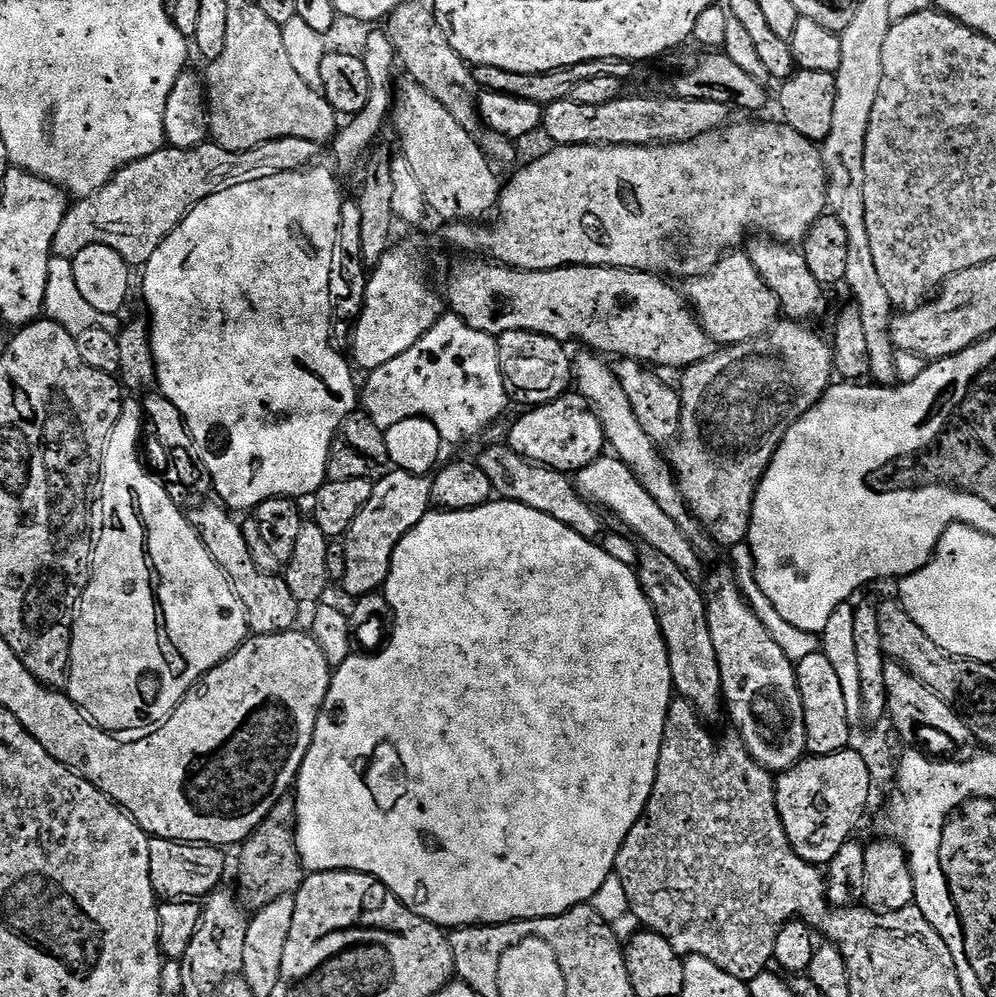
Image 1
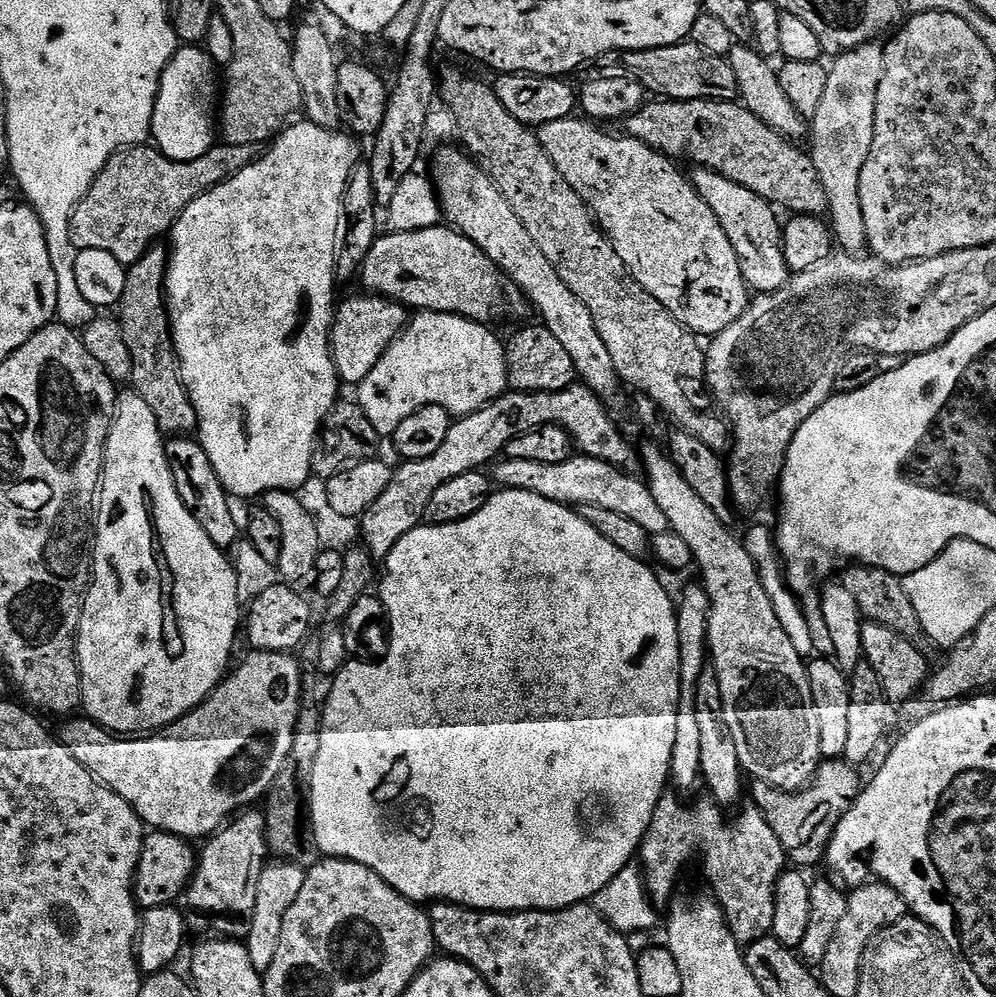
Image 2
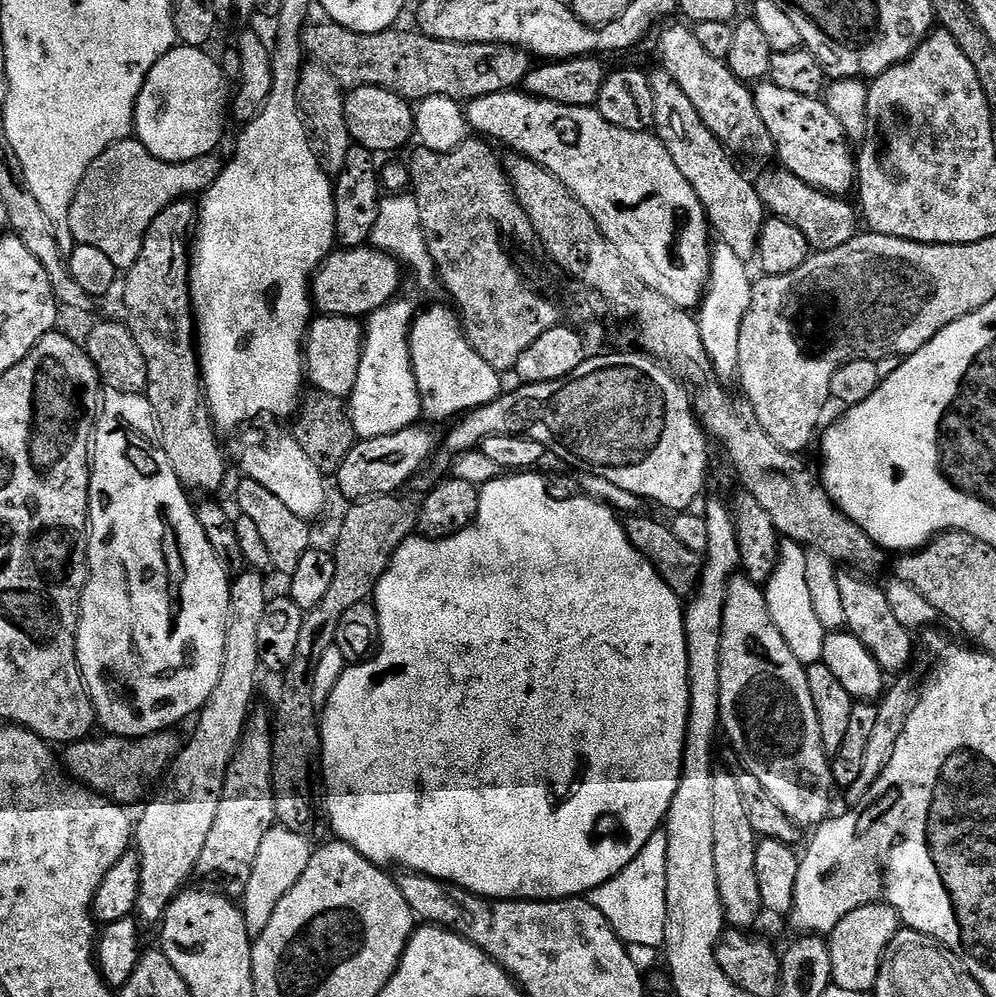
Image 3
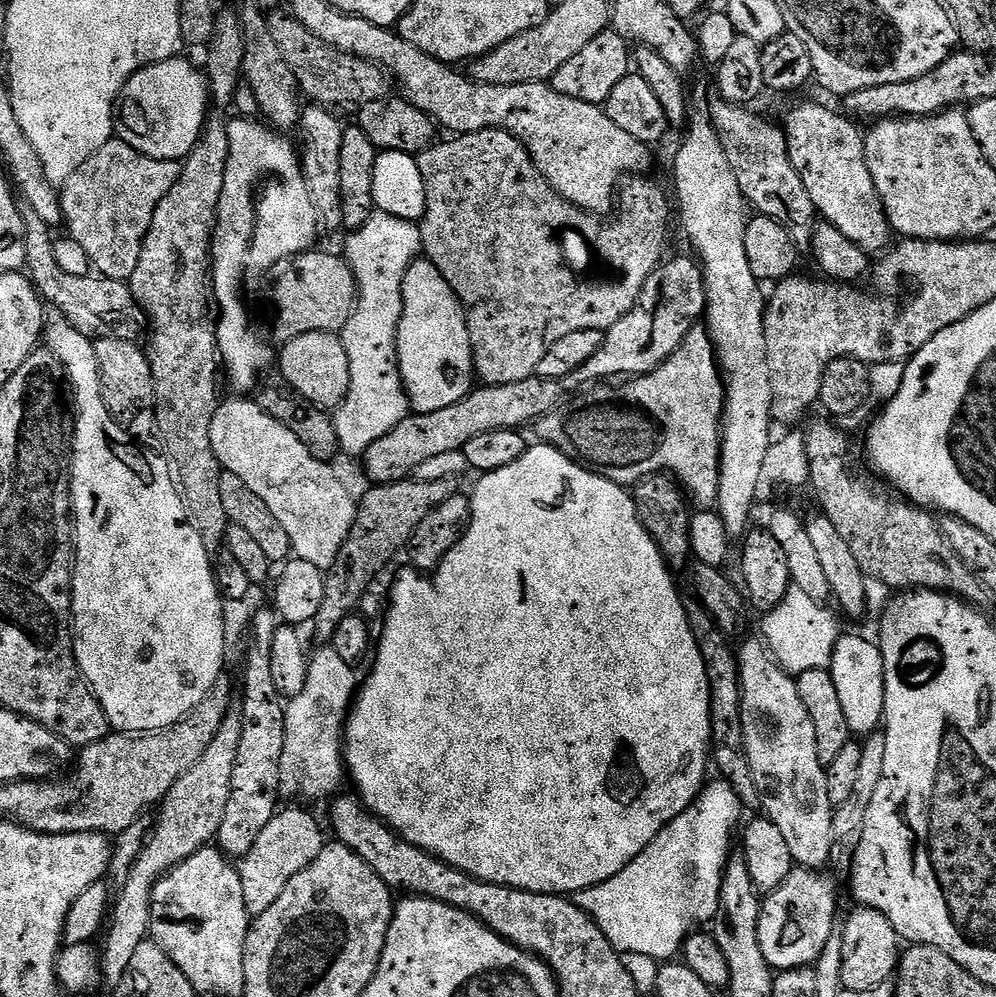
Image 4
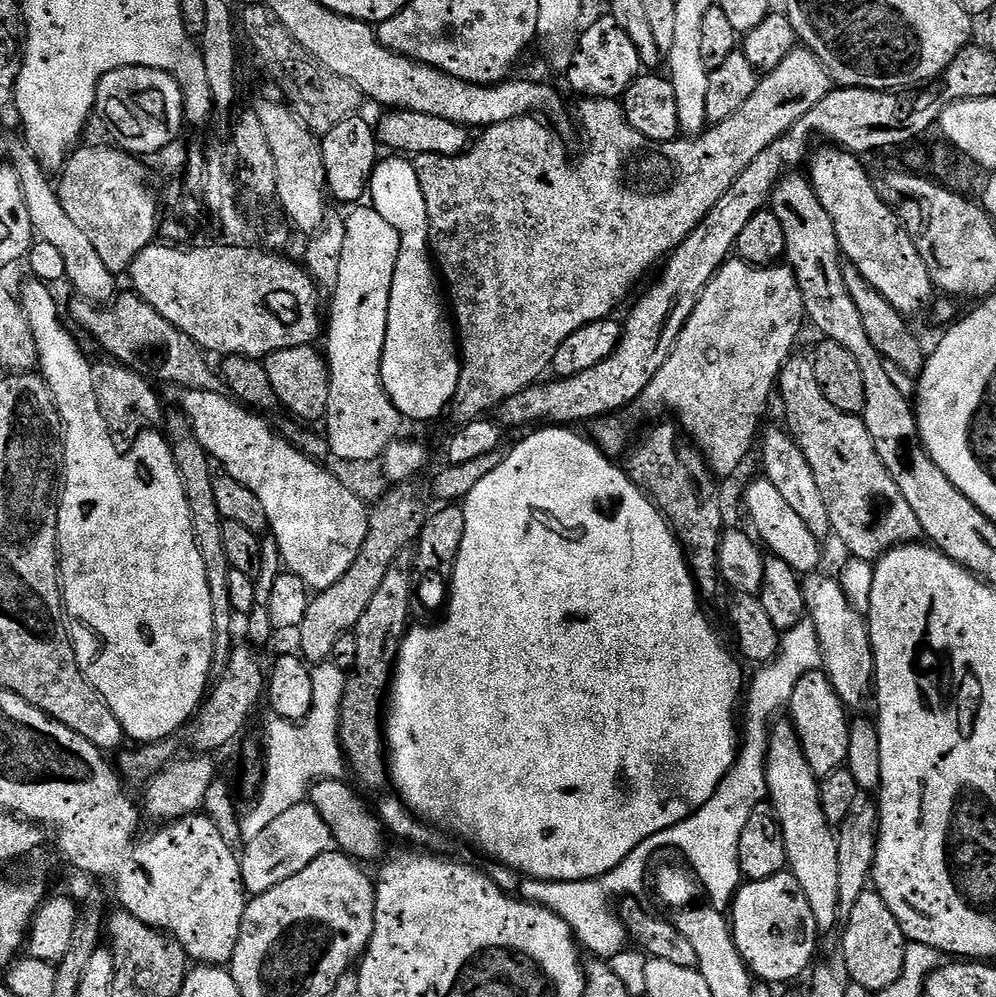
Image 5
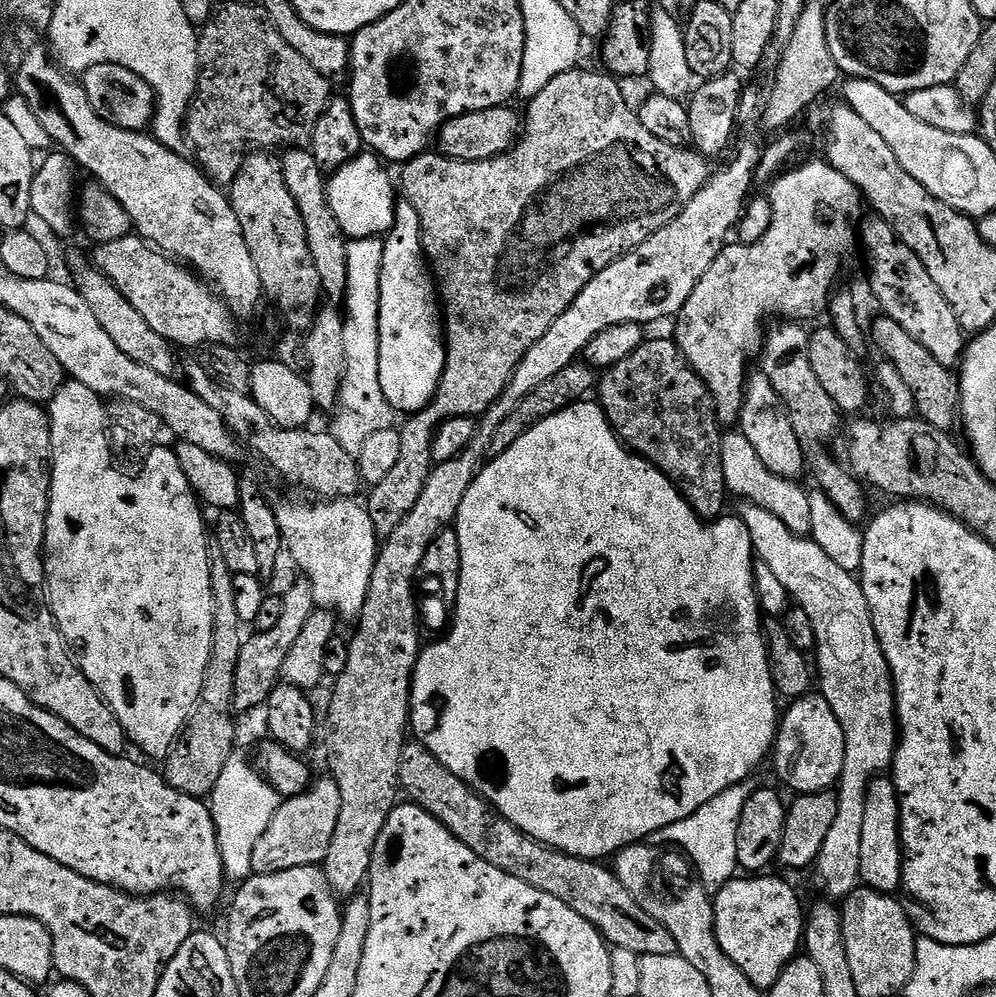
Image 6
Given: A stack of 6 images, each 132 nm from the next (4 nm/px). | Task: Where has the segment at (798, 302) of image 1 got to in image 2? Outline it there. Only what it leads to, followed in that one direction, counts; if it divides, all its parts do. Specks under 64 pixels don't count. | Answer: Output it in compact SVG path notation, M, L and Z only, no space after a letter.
M693 167L690 172L692 185L696 193L714 210L726 238L730 238L730 246L740 259L742 278L753 293L763 294L778 290L790 279L790 273L784 257L784 237L782 220L779 220L777 209L762 199L754 190L746 190L746 186L738 186L738 182L730 182L722 174L709 168Z

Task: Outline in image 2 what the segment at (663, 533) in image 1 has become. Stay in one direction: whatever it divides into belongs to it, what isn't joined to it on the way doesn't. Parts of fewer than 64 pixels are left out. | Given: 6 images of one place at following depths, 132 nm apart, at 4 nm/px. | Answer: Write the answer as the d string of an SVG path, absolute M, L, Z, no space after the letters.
M573 454L566 462L529 462L526 458L504 458L496 466L490 476L501 489L526 490L569 506L602 506L602 510L611 510L638 522L638 526L652 536L669 531L666 514L658 510L658 502L654 502L654 494L650 494L647 483L639 475L628 476L632 474L598 458L583 454Z

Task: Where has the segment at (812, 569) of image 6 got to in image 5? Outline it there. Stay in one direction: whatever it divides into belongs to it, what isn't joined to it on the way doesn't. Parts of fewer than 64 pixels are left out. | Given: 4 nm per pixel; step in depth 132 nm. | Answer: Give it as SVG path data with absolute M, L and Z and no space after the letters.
M808 574L803 577L804 598L806 612L810 617L810 623L816 631L816 643L818 656L822 661L823 671L827 672L838 698L842 698L844 707L849 710L860 708L864 699L869 699L874 688L874 673L876 662L872 659L872 643L868 637L868 621L862 615L861 609L853 601L848 599L845 585L840 585L832 576L820 576L821 574Z

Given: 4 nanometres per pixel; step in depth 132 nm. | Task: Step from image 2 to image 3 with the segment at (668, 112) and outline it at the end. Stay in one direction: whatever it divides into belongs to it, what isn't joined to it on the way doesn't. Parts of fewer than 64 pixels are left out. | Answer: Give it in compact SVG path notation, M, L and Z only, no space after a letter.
M787 170L780 172L768 172L761 180L758 180L758 191L765 209L773 217L790 222L806 234L806 240L811 249L816 252L826 252L828 250L838 250L838 246L846 246L858 235L856 220L858 224L858 212L847 203L847 199L839 196L832 196L829 192L824 192L821 188L810 186L802 182L794 173Z

